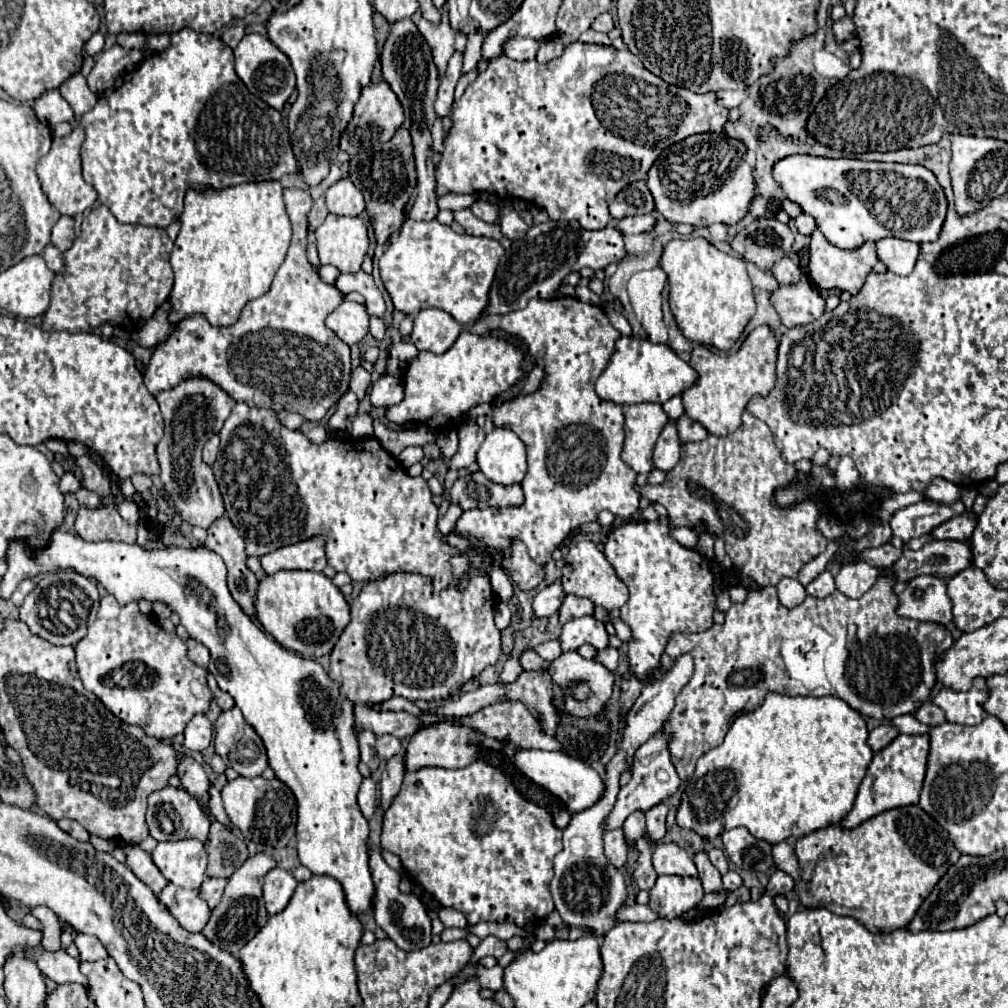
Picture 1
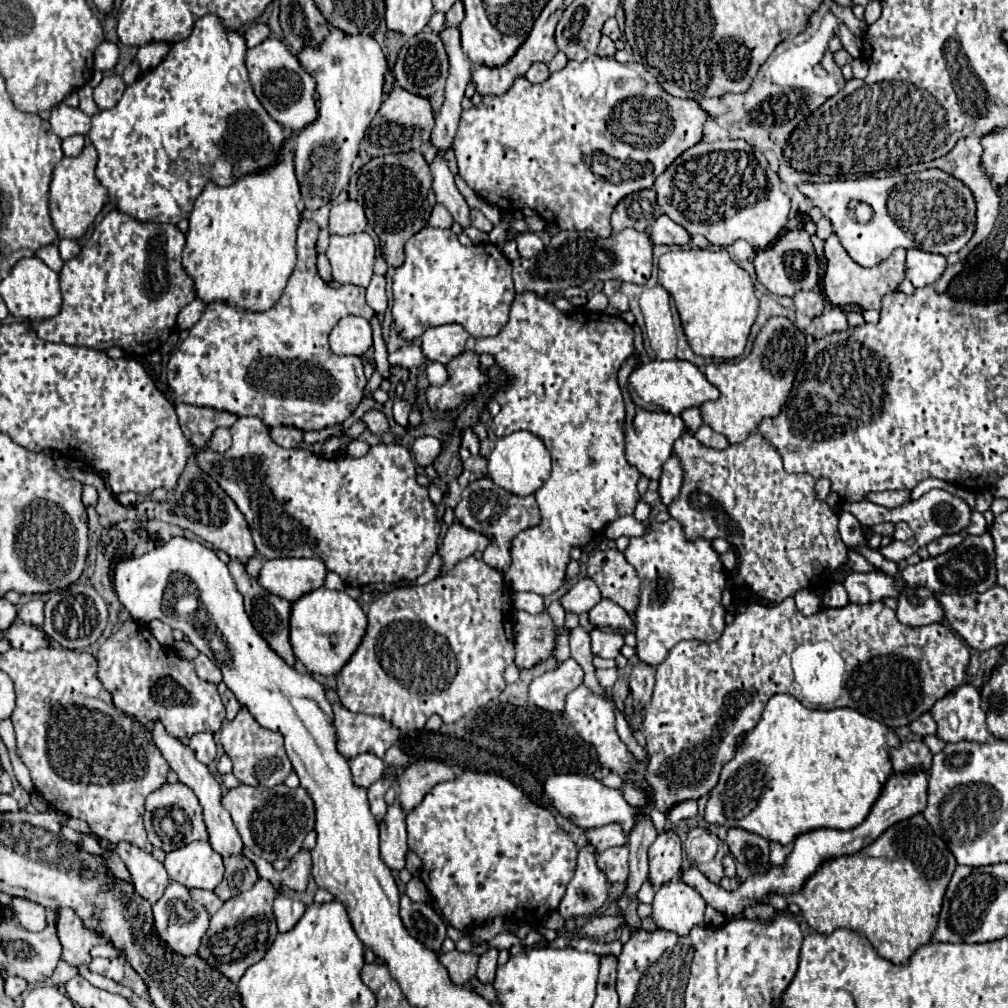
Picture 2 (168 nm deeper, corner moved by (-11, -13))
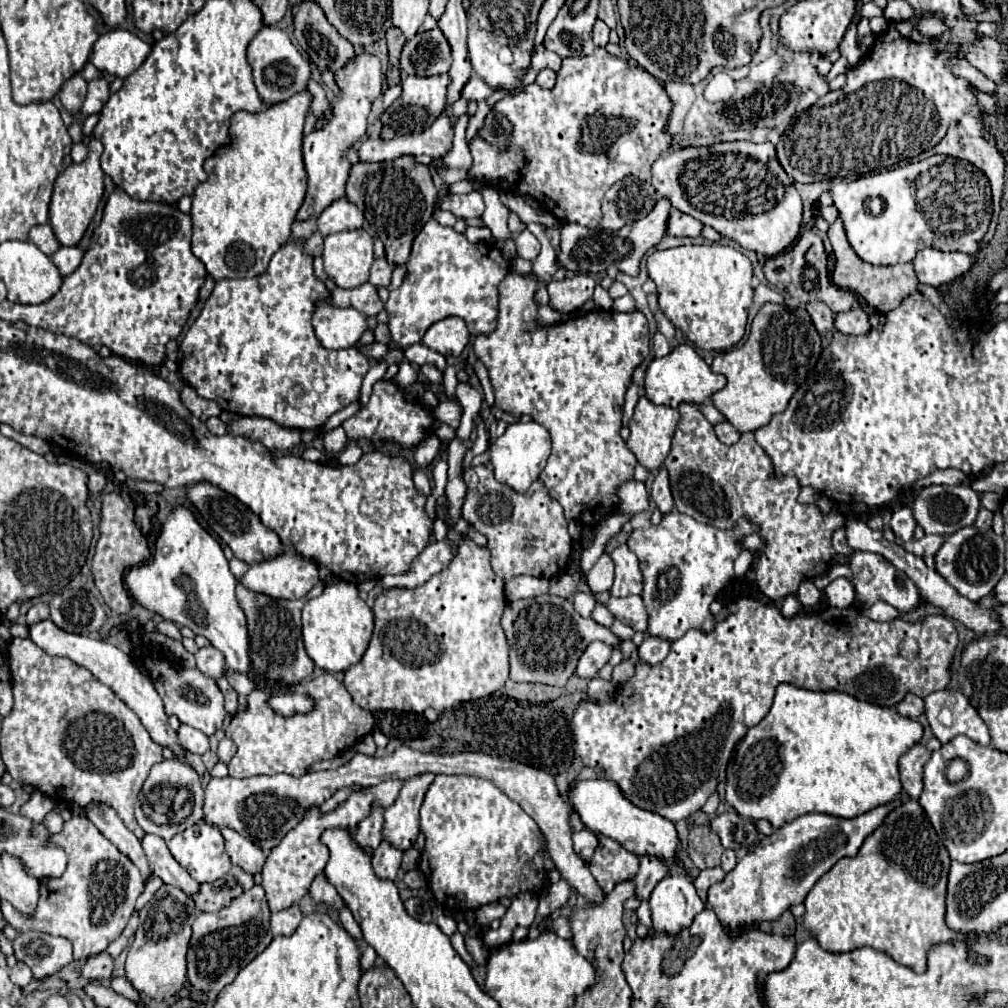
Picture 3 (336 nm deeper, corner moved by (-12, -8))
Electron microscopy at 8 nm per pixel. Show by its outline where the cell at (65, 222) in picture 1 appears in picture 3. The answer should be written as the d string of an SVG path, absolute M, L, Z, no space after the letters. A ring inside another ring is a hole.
M74 245L74 247L60 247L52 255L52 261L56 263L56 267L60 269L62 275L70 275L80 265L82 255L84 255L84 251L78 245Z

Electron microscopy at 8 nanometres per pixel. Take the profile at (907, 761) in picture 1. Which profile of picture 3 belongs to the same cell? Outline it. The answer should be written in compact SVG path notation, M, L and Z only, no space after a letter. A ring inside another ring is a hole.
M894 799L854 819L808 813L786 823L760 841L752 853L742 857L724 881L714 883L708 889L708 905L718 915L720 923L730 929L742 929L760 921L778 919L790 905L802 903L814 883L830 871L836 861L842 857L854 857L864 839L880 827L882 819L898 807L898 803L902 803L902 799Z

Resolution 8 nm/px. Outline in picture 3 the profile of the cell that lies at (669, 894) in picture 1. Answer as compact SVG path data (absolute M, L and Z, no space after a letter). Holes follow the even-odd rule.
M674 871L654 887L650 911L654 929L674 935L692 925L694 915L704 911L704 903L698 897L692 879Z

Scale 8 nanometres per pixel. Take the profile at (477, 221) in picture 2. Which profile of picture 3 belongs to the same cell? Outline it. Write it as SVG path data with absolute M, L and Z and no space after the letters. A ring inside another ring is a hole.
M468 193L468 195L452 195L450 199L440 203L442 209L452 211L460 219L472 219L482 217L484 213L484 201L480 193Z

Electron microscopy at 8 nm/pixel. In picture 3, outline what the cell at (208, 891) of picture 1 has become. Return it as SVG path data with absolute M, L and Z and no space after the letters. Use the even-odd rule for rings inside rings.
M146 835L142 839L144 853L154 869L154 875L160 877L164 883L180 887L188 895L194 895L200 891L200 883L190 877L190 873L178 865L178 861L172 857L172 853L166 847L166 841L158 835Z

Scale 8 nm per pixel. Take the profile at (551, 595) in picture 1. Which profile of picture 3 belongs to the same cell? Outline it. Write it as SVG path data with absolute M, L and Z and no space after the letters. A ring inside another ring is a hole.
M602 553L602 557L596 561L596 565L588 571L586 575L586 581L588 581L588 587L594 595L598 593L604 593L604 591L610 591L612 587L612 579L614 579L614 565L612 565L612 559L608 553Z

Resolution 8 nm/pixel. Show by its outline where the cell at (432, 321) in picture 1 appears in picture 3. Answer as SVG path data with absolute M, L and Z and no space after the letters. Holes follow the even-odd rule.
M446 317L426 331L422 343L444 357L458 357L468 345L468 339L468 327L460 317Z

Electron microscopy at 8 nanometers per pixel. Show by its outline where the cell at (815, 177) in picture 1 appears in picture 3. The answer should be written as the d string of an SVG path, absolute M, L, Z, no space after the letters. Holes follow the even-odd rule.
M934 155L884 173L870 173L850 183L835 178L830 193L852 249L862 261L872 265L912 261L924 247L974 253L992 217L990 185L982 171L968 161L944 155ZM870 197L884 201L882 213L870 215L864 211L864 201Z

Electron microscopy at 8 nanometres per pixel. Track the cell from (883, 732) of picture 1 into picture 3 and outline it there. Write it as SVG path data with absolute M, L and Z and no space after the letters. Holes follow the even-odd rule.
M916 743L906 755L900 757L898 767L900 767L900 781L904 791L912 797L918 799L924 787L924 765L930 759L930 749L926 745Z

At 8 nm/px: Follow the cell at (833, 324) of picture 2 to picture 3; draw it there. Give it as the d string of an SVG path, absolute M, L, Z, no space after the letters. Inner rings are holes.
M852 307L850 311L836 313L834 315L834 329L846 333L846 335L862 335L870 331L868 315L862 311L862 307Z

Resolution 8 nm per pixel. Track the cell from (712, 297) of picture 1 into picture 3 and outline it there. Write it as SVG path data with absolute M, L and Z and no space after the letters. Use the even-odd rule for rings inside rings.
M706 243L706 245L688 245L688 247L674 247L666 251L654 251L646 259L648 275L658 287L658 303L664 315L688 335L688 341L698 349L710 351L726 351L732 349L746 331L746 317L748 307L752 305L752 265L746 255L730 245L720 243Z

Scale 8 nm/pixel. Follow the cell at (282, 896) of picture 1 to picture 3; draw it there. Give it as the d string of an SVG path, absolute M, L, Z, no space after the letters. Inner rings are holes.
M290 905L282 911L272 913L270 925L272 925L272 933L274 935L292 935L296 931L296 927L302 921L302 913L298 909L298 905Z

